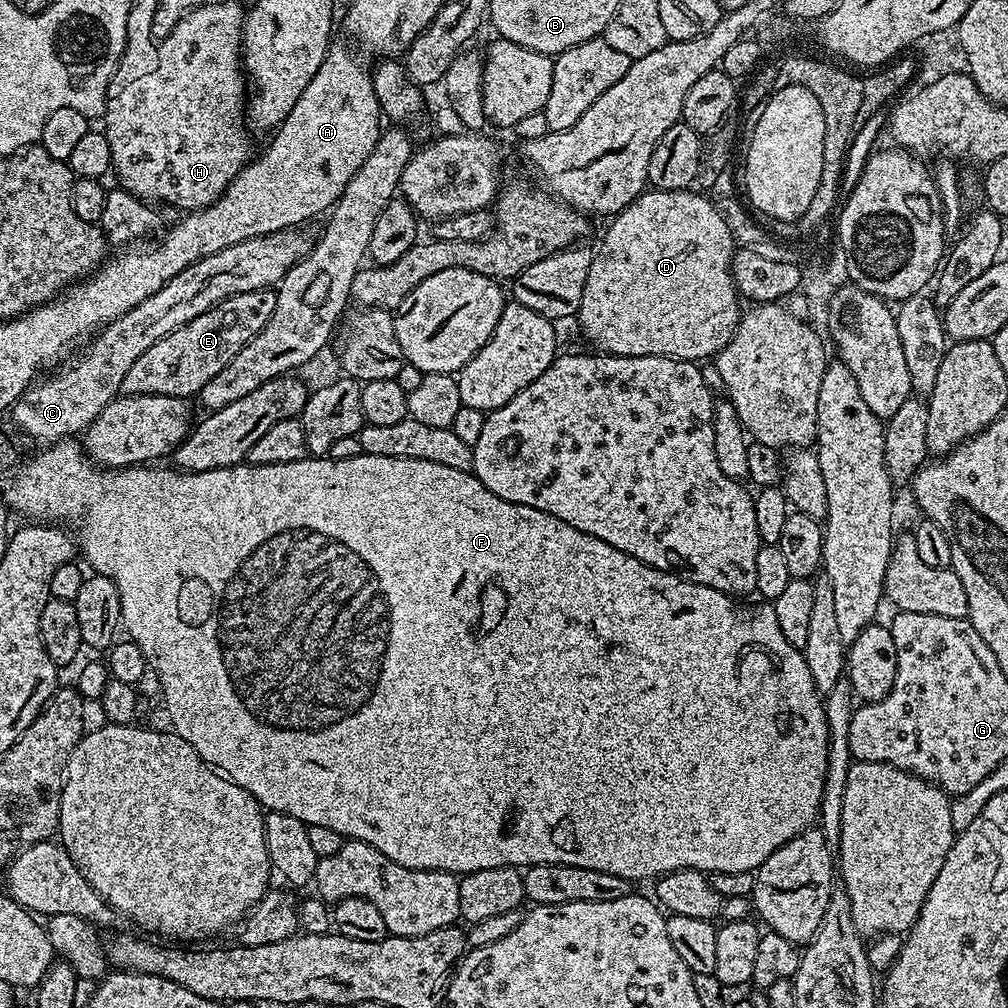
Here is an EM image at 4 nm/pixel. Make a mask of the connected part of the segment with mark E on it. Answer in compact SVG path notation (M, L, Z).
M273 289L250 290L246 294L231 296L215 304L206 314L198 314L186 326L178 326L166 338L154 342L134 366L122 378L121 393L125 396L134 394L162 394L163 396L183 396L185 398L195 397L270 322L270 314L274 314L274 302L276 293Z

